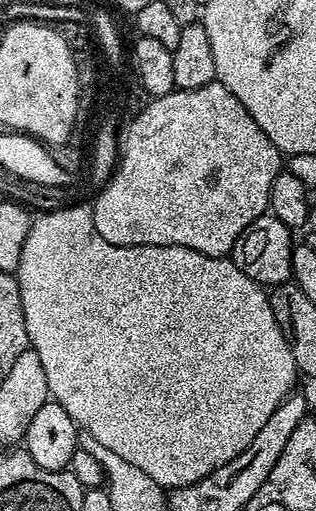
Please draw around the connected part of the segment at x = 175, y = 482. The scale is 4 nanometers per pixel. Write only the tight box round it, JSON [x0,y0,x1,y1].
[16,204,300,490]

